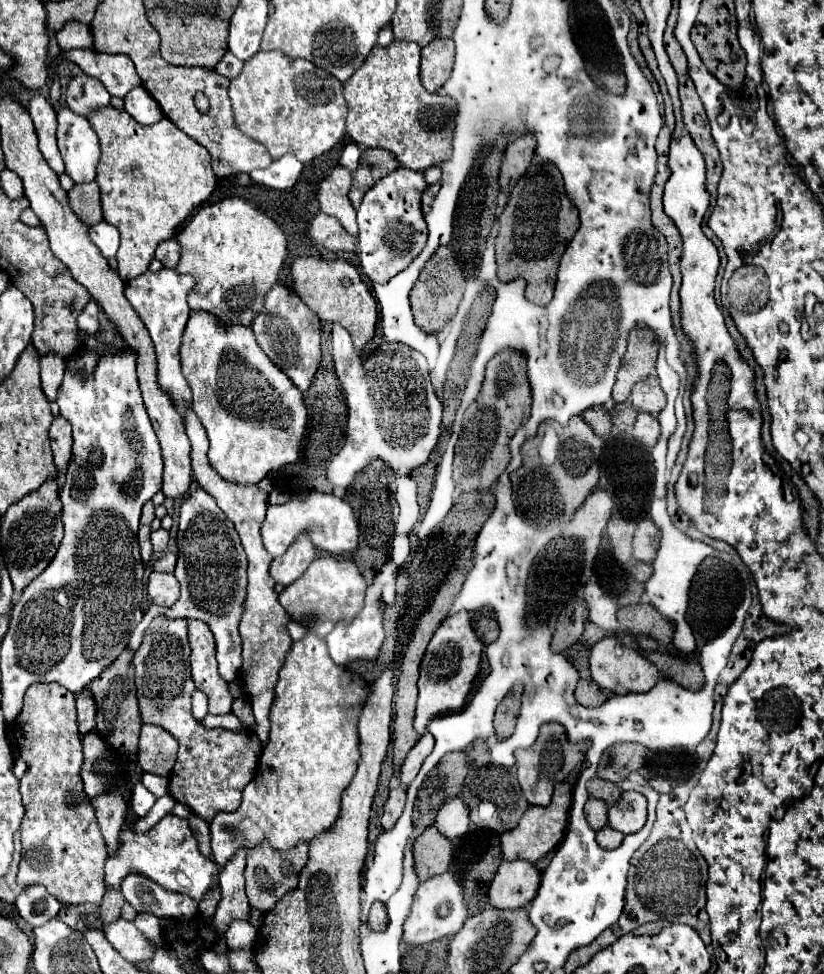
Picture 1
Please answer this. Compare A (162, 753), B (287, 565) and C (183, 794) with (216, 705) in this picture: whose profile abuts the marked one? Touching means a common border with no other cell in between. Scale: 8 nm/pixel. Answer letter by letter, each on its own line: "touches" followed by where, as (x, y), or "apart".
A: apart
B: apart
C: touches (189, 655)

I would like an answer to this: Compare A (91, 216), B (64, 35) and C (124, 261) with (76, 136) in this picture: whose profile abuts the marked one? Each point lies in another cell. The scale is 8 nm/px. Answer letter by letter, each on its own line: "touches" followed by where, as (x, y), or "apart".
A: touches (85, 182)
B: apart
C: touches (99, 145)

